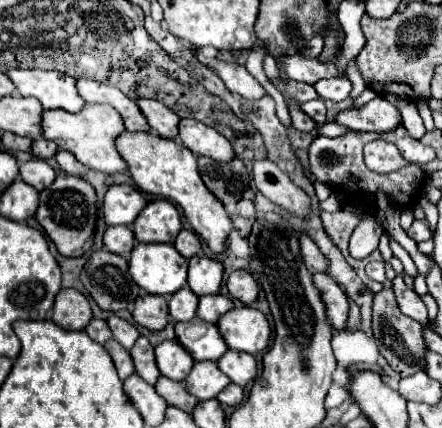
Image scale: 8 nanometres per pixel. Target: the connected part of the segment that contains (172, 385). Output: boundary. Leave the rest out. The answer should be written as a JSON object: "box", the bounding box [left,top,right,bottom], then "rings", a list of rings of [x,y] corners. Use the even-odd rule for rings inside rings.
{"box":[155,376,197,412],"rings":[[[159,376],[157,384],[155,384],[155,390],[157,390],[159,396],[163,396],[163,398],[167,400],[167,404],[177,406],[177,408],[181,408],[181,410],[185,410],[185,412],[191,412],[191,410],[195,408],[195,404],[197,404],[197,398],[191,396],[191,394],[183,388],[181,382],[169,380],[169,378],[165,378],[165,376]]]}

